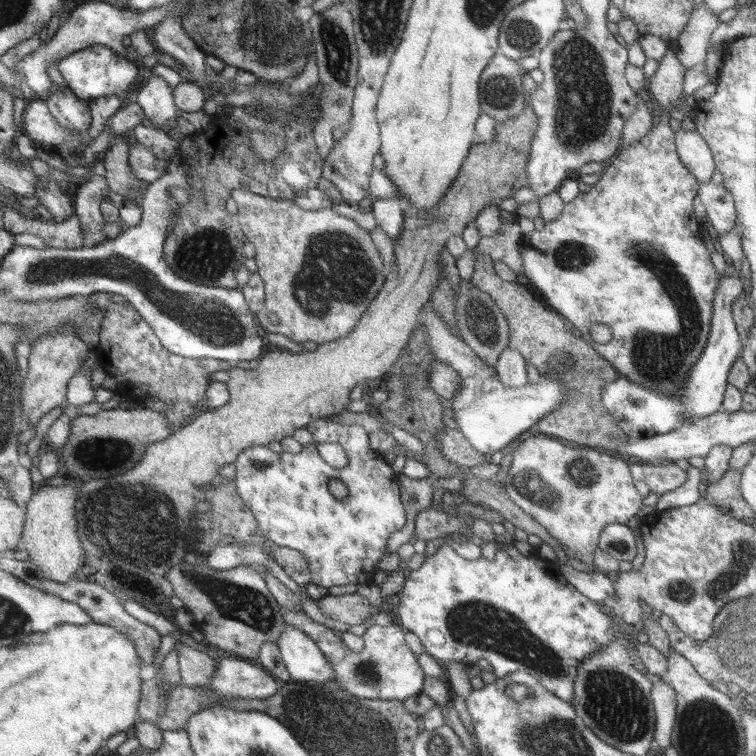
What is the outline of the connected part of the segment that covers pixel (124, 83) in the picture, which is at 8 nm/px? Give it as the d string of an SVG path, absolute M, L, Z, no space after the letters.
M100 44L68 54L66 58L59 60L57 65L68 88L78 99L84 100L101 99L111 94L124 97L127 94L126 90L130 90L130 86L136 82L139 73L139 68L133 61L129 61L113 49L100 46Z

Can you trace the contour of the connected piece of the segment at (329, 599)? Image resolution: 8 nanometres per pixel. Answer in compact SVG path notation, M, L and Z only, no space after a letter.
M358 593L337 596L326 594L316 602L320 603L318 607L328 618L337 620L338 625L362 624L373 614L369 600Z

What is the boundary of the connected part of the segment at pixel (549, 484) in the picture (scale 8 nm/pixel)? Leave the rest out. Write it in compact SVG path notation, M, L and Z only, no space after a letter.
M532 436L514 448L504 480L510 498L535 518L556 541L592 570L601 533L609 524L626 524L643 507L628 462L594 448L566 446L558 438Z

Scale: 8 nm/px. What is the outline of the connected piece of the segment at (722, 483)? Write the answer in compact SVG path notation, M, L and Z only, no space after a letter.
M730 469L720 481L705 483L703 492L712 504L717 502L718 505L732 510L734 518L746 520L754 518L755 514L739 487L742 473L741 469Z

